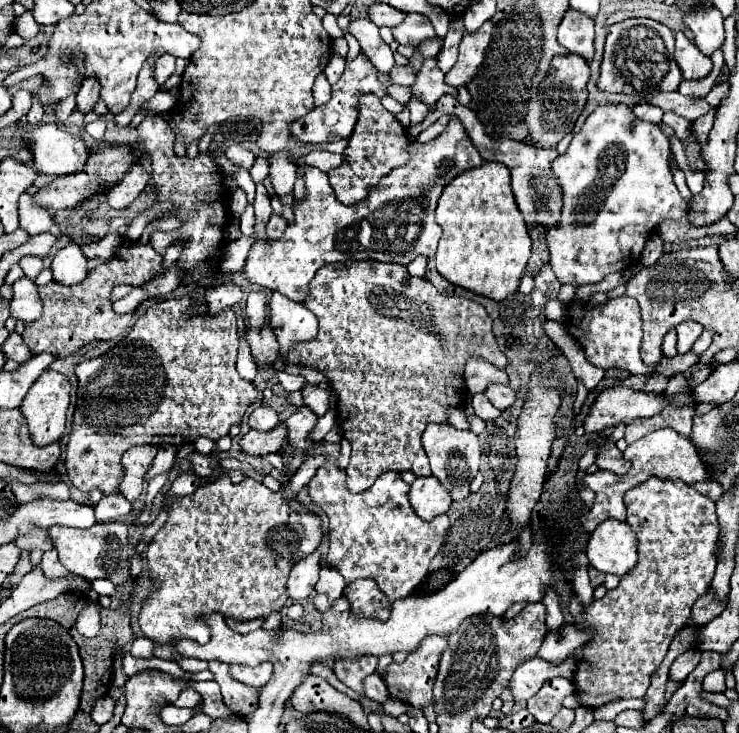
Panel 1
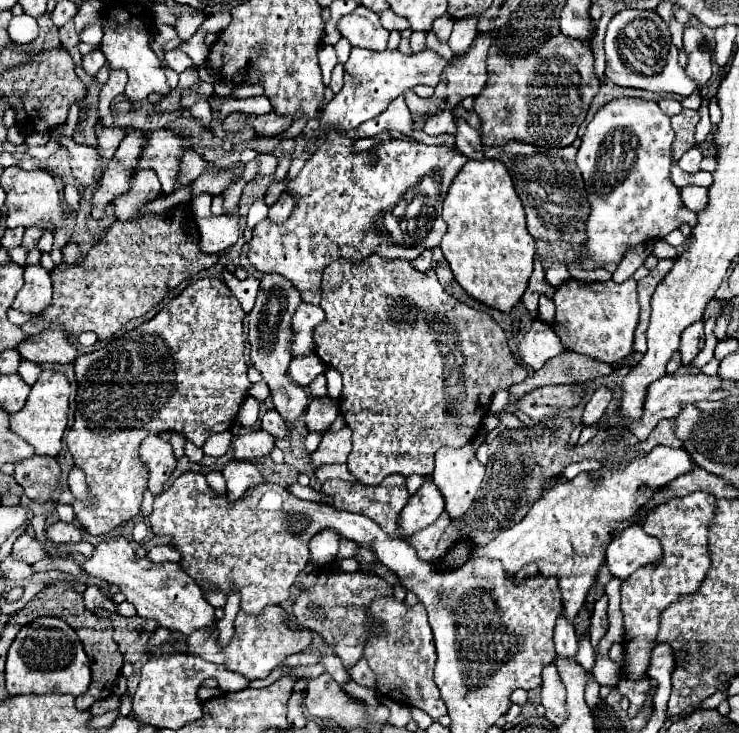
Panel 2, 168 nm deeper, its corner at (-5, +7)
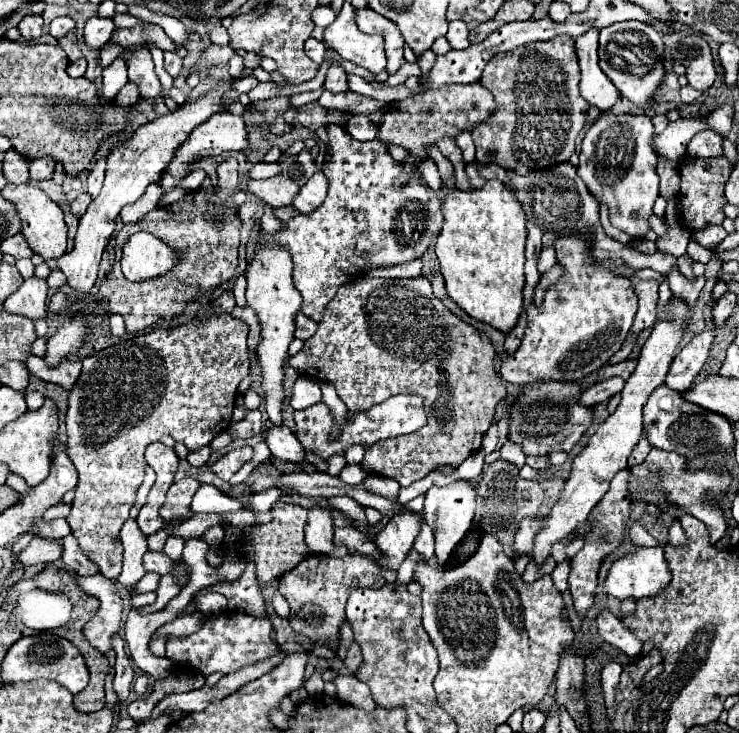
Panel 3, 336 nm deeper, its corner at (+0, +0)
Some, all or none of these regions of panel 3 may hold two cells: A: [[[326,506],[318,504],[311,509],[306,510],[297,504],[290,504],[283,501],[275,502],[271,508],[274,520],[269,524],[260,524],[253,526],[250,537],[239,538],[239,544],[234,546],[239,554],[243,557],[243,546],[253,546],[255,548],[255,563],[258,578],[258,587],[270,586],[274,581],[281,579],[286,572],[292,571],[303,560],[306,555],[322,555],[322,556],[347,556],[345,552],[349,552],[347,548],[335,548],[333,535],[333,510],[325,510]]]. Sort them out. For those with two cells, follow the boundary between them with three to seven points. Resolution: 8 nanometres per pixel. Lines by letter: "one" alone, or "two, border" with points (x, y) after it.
A: two, border (308, 510), (304, 523), (303, 537), (309, 553)

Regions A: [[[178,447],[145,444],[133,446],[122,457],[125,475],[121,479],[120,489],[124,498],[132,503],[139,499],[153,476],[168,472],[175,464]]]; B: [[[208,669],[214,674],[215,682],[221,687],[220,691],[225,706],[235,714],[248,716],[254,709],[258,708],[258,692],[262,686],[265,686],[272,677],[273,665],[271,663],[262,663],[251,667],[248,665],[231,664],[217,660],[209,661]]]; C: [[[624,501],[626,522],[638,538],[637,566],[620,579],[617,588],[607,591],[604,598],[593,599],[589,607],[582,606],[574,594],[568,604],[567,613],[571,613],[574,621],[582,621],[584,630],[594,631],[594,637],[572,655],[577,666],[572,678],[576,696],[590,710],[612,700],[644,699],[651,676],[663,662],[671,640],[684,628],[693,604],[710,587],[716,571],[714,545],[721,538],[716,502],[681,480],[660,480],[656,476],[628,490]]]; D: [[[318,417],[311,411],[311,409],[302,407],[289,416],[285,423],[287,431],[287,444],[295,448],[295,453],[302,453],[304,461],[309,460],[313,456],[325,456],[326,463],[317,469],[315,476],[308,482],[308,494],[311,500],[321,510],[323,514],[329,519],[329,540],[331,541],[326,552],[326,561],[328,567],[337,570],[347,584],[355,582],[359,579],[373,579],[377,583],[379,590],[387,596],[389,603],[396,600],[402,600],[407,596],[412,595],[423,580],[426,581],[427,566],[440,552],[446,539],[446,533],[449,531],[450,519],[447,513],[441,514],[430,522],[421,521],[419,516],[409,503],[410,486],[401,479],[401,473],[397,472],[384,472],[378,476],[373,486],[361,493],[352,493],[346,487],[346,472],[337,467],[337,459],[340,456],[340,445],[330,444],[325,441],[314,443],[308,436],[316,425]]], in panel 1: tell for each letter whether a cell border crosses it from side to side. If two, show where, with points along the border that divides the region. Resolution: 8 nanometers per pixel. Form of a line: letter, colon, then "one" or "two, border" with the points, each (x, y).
A: two, border (158, 447), (153, 463), (145, 475), (146, 483)
B: two, border (229, 665), (228, 673), (234, 679), (248, 684), (257, 690)
C: one
D: one

